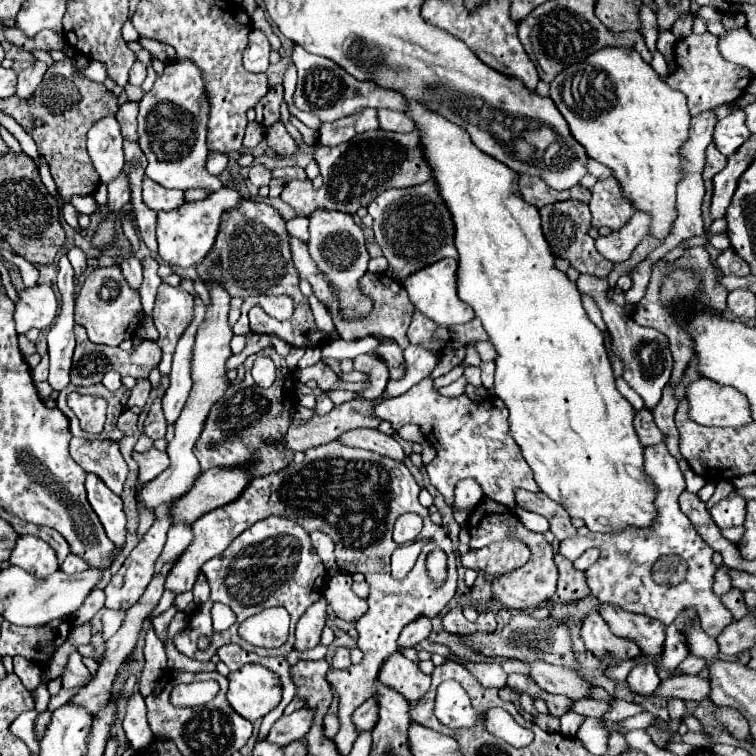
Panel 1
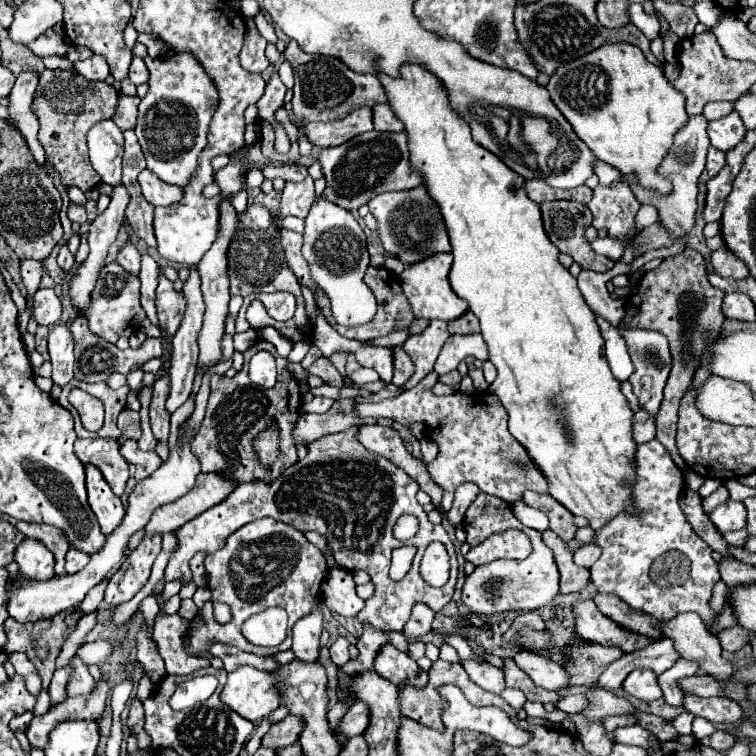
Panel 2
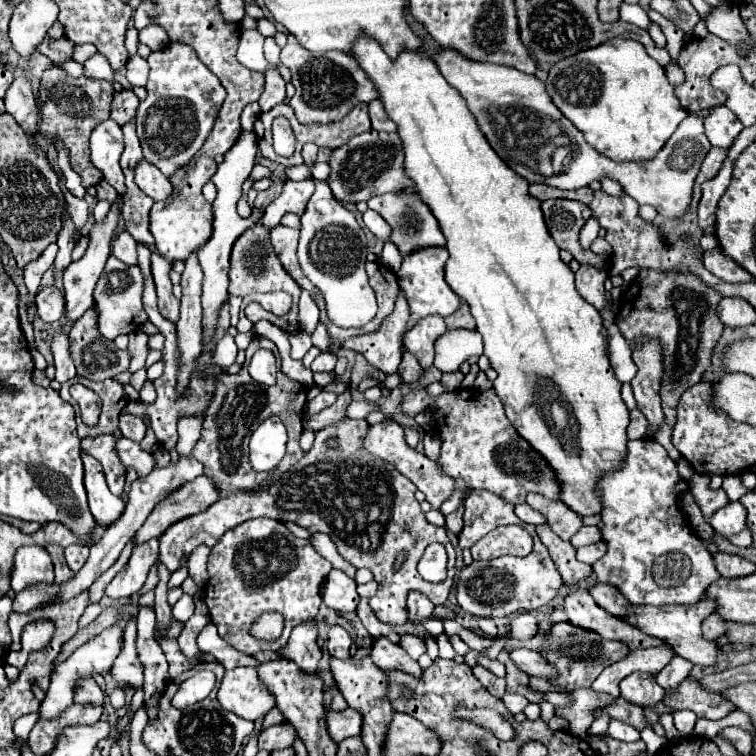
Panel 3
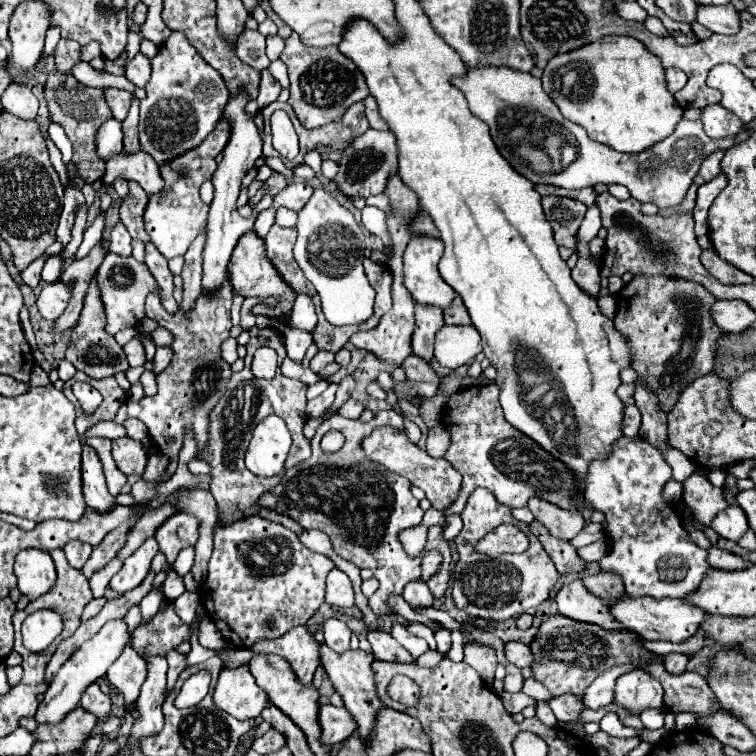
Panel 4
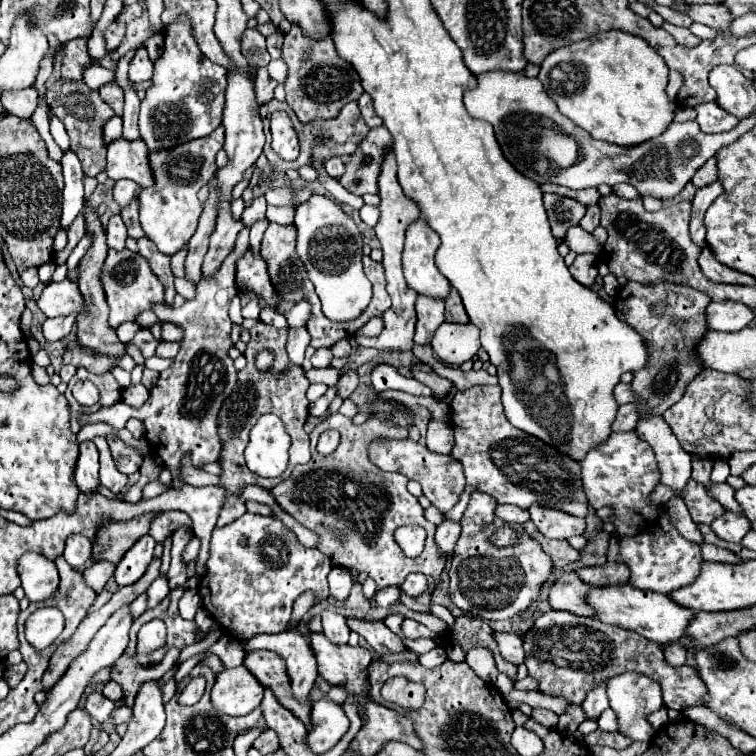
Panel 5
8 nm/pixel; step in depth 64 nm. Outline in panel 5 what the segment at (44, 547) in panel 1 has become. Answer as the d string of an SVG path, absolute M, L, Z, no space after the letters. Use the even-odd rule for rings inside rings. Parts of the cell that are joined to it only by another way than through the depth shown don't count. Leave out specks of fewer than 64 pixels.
M26 552L20 556L18 576L22 580L22 588L30 602L40 602L50 598L50 594L56 592L60 580L54 562L36 552Z

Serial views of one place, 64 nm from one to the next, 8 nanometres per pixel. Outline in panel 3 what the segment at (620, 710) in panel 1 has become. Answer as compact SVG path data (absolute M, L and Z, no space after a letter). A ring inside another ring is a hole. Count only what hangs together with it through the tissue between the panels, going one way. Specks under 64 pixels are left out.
M582 688L570 694L572 702L568 708L556 708L556 716L570 722L570 734L578 738L588 736L588 728L594 722L594 712L614 704L616 698L612 696L598 696L592 688Z

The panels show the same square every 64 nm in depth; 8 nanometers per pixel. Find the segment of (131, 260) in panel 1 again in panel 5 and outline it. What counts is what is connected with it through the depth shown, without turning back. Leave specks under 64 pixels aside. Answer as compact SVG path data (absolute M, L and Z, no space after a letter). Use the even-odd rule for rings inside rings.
M112 216L106 228L106 236L108 236L108 246L114 250L124 250L126 248L126 226L122 222L120 216Z

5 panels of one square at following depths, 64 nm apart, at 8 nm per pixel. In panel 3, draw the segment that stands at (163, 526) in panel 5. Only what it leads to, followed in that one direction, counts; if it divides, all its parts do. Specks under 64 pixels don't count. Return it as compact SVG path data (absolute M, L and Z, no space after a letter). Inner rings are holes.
M350 418L342 420L336 428L324 428L316 434L312 450L298 464L294 464L294 468L290 468L286 476L278 480L278 484L272 484L262 492L238 492L238 496L226 496L226 500L214 502L208 510L172 524L160 536L162 564L170 572L176 572L198 546L206 544L208 548L214 548L214 544L218 544L218 540L230 528L246 520L266 516L280 522L294 522L310 532L328 534L336 544L338 554L346 562L350 562L354 568L368 568L378 582L378 591L374 598L370 598L370 608L384 624L404 624L408 620L408 592L426 594L434 606L444 604L456 576L456 552L448 540L446 528L426 522L424 512L414 498L416 486L406 476L364 450L362 438L366 430L366 420ZM330 438L338 438L338 448L326 446ZM432 542L444 544L448 552L448 578L442 584L422 580L416 570L424 548ZM400 550L408 552L408 560L396 572L394 560Z

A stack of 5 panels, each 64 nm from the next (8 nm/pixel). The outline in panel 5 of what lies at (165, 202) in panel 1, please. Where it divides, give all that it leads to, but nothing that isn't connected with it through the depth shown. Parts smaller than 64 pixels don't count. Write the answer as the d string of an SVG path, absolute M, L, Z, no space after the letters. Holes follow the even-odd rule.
M124 138L112 142L108 146L106 174L110 180L120 180L120 178L134 180L140 188L152 186L154 174L150 172L146 144L142 144L142 140L128 142Z

